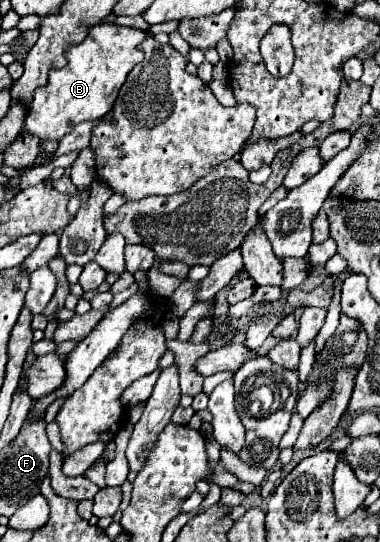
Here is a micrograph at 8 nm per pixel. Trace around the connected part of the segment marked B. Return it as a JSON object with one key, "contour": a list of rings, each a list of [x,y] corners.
{"contour":[[[110,22],[94,24],[80,44],[66,48],[66,66],[52,68],[48,72],[48,82],[34,90],[24,128],[38,138],[60,140],[80,122],[106,116],[112,110],[130,70],[144,58],[140,50],[144,38],[146,32],[138,28],[118,26]]]}

